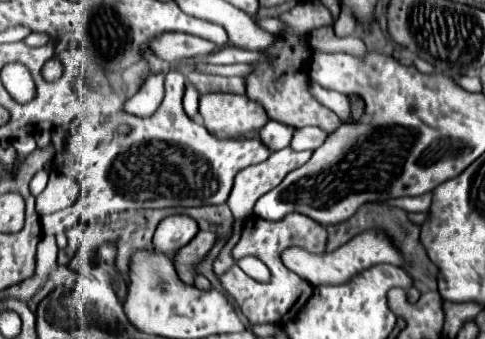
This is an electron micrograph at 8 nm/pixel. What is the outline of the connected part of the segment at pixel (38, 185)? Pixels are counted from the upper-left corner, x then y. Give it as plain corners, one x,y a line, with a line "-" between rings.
39,170
39,172
33,176
33,180
31,180
31,194
33,194
33,196
39,196
39,194
45,190
47,178
49,178
49,172
45,172
45,170

